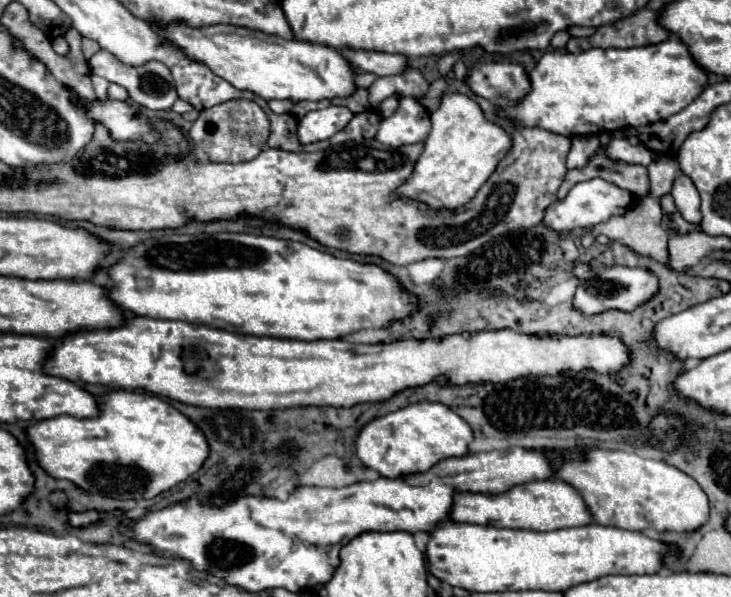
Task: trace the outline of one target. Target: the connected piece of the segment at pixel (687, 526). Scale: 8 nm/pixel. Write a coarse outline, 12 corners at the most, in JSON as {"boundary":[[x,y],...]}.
{"boundary":[[619,447],[543,449],[593,523],[693,531],[695,479]]}

